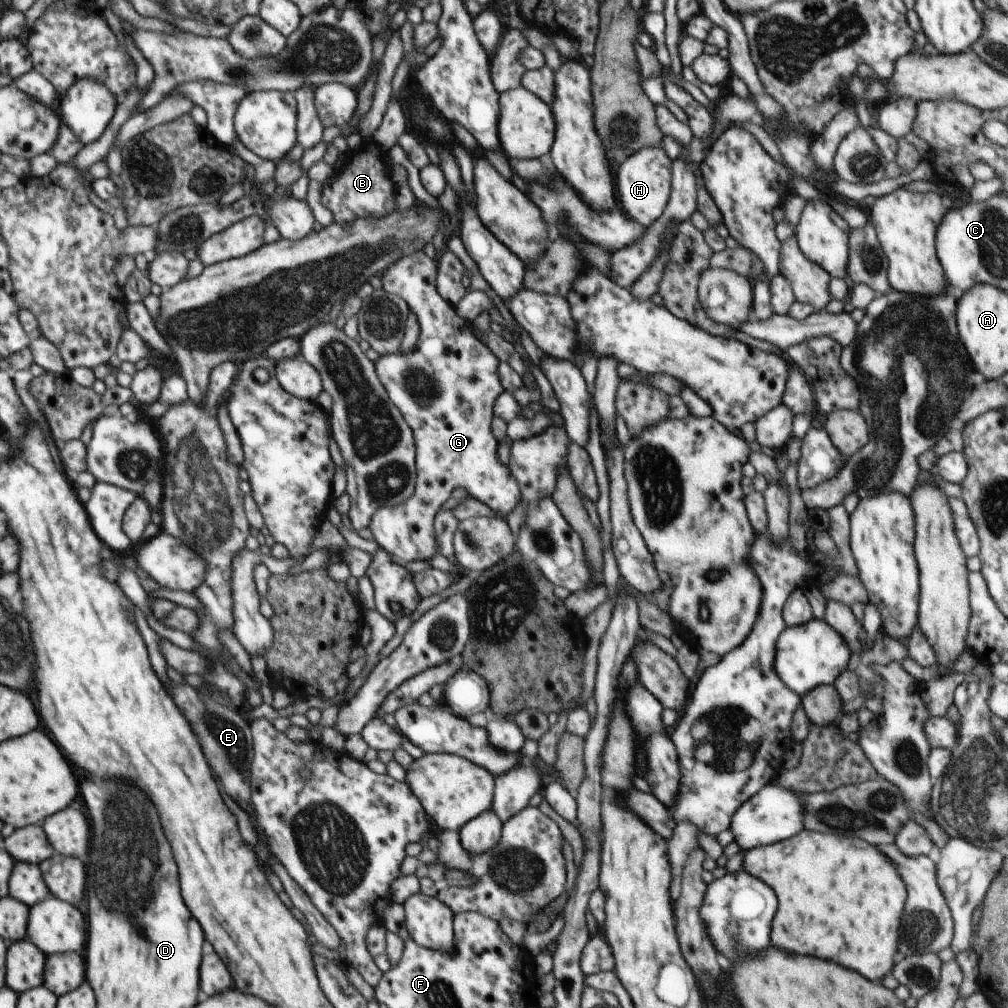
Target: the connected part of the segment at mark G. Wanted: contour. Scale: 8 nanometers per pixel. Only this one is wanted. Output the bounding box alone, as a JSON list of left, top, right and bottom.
[369,251,521,565]

